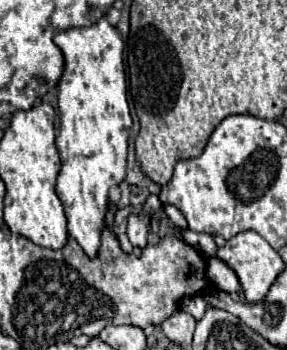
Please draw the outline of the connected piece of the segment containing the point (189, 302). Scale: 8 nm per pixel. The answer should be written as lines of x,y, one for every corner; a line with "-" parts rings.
195,295
195,297
187,297
181,301
181,309
187,311
189,315
193,315
197,321
203,317
203,313
209,309
211,305
201,297
201,295

